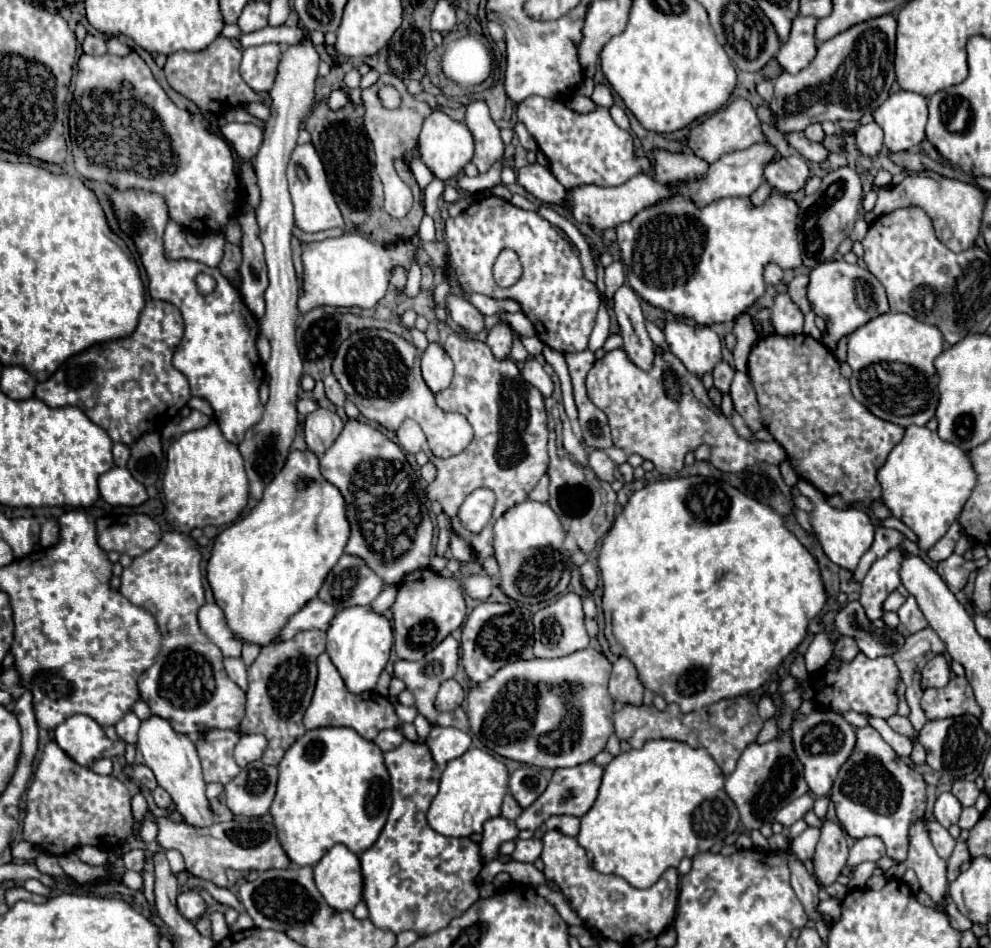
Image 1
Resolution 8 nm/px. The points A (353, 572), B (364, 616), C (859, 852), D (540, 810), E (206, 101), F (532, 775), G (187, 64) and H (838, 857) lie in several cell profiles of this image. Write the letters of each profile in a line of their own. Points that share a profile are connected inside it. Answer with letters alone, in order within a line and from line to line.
A
B
C
D
E G
F
H

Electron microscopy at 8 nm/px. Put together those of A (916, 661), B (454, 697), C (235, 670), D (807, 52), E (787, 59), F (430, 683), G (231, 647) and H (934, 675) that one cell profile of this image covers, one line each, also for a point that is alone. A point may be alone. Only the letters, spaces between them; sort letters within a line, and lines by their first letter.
A
B
C
D E
F
G
H

